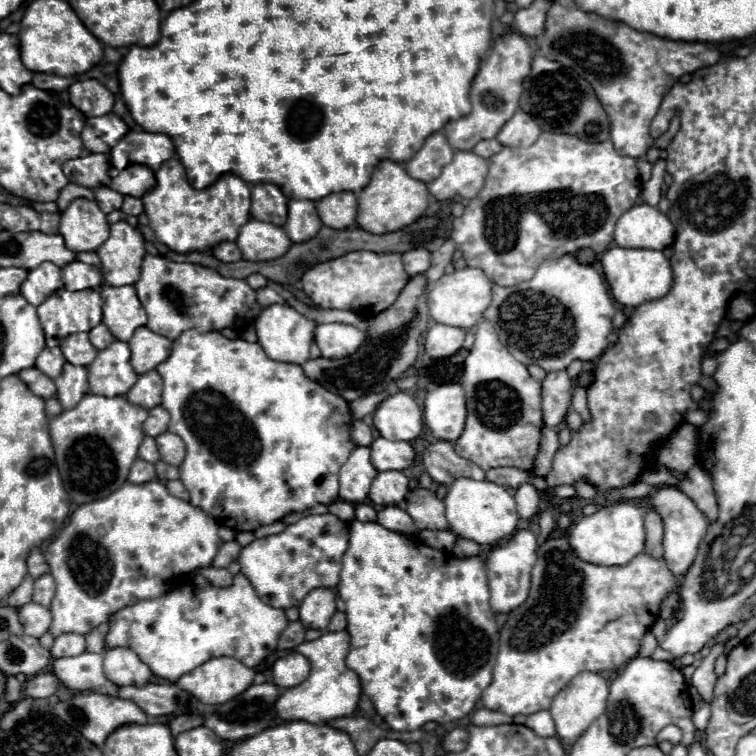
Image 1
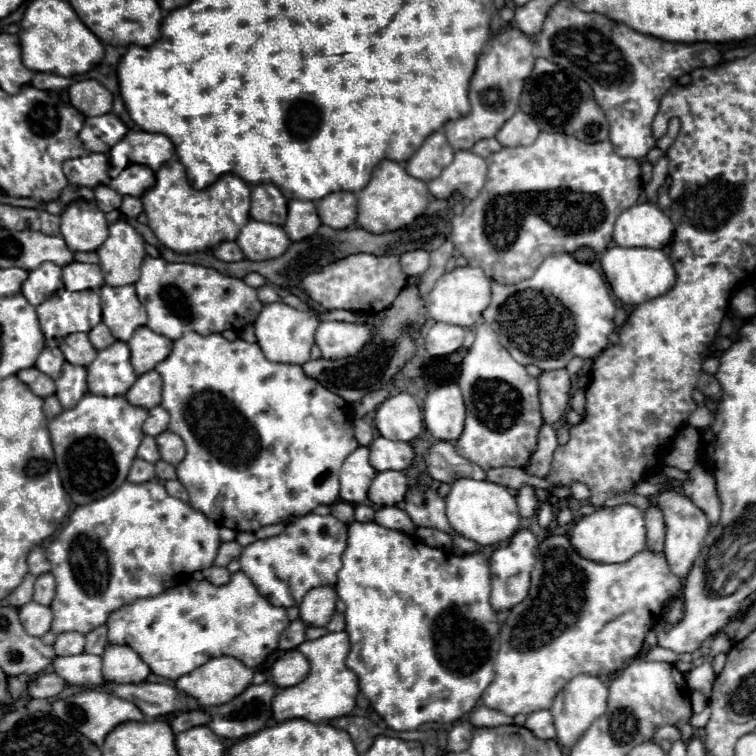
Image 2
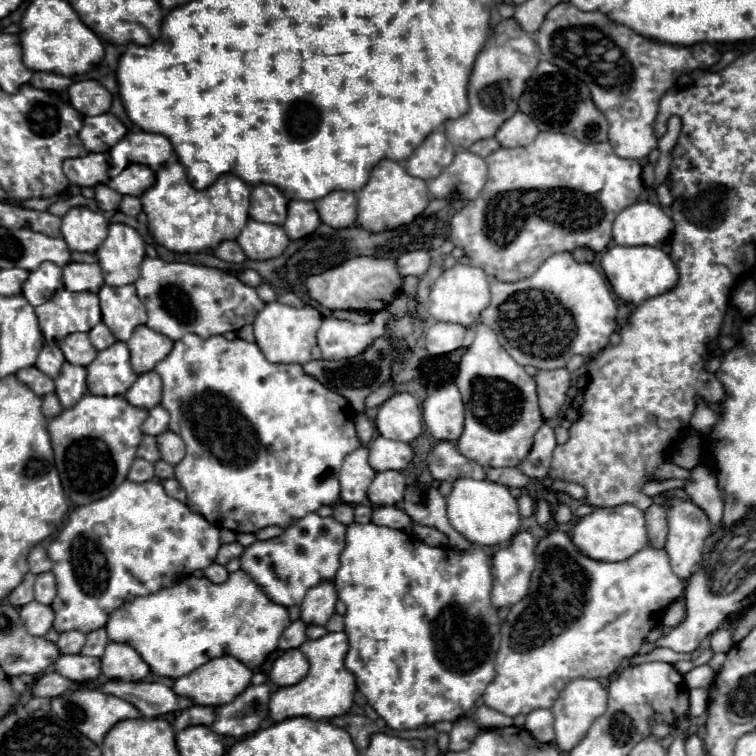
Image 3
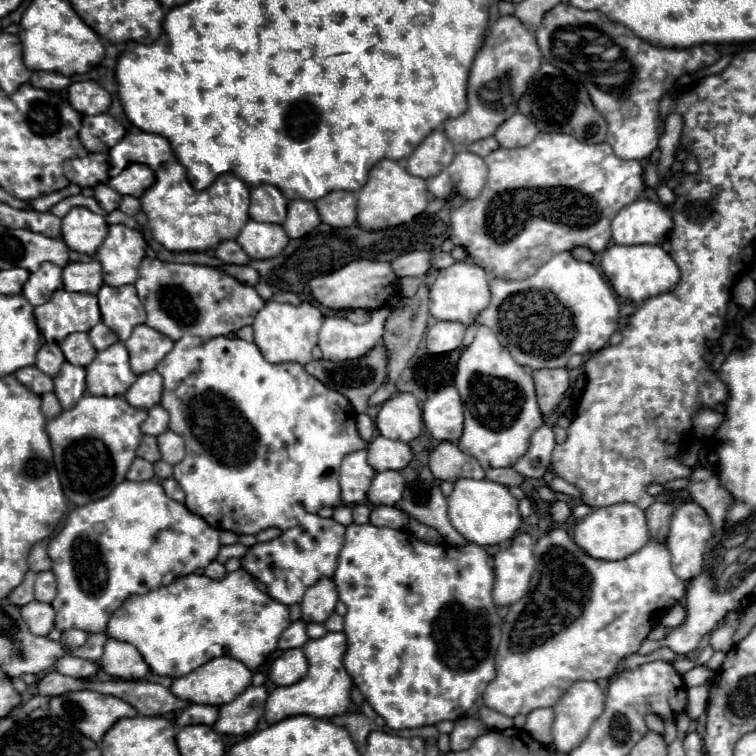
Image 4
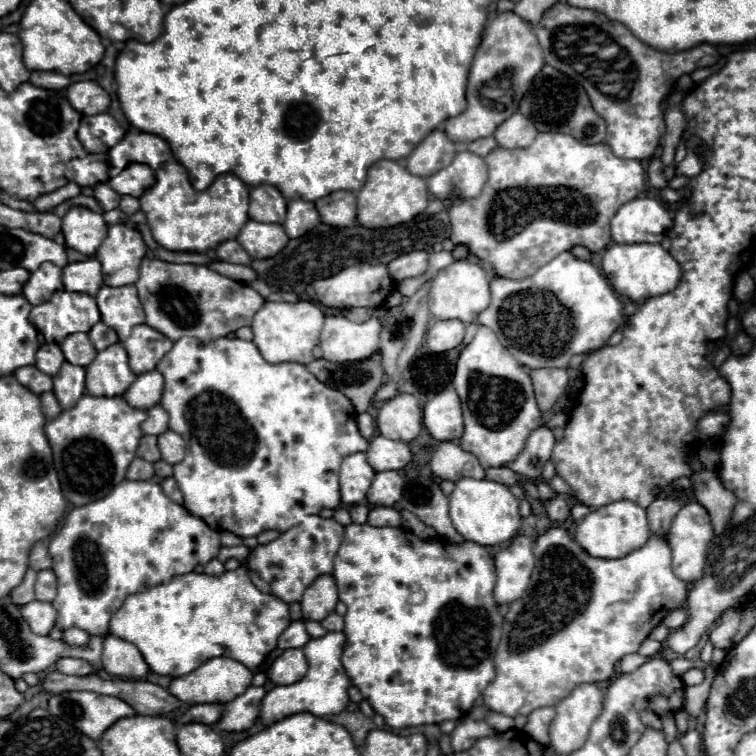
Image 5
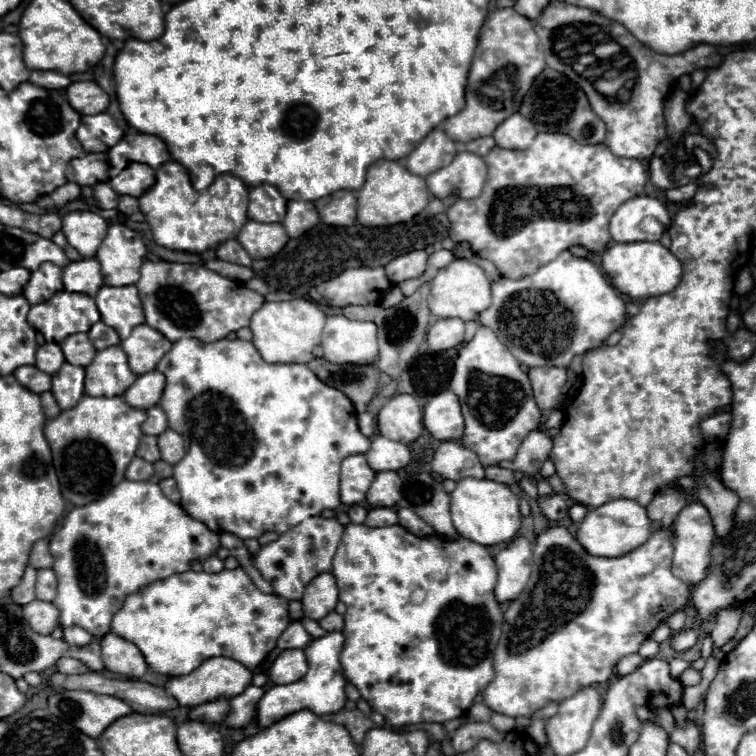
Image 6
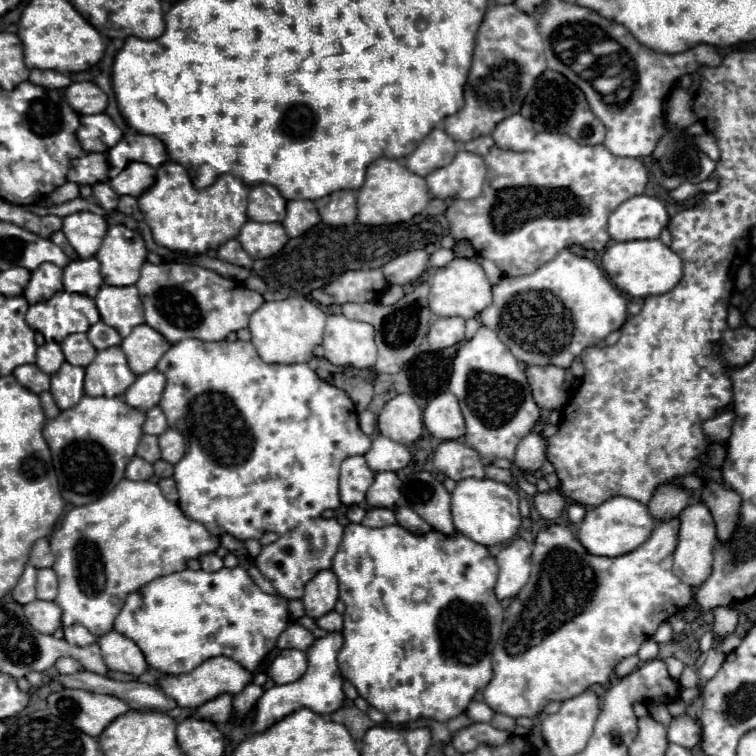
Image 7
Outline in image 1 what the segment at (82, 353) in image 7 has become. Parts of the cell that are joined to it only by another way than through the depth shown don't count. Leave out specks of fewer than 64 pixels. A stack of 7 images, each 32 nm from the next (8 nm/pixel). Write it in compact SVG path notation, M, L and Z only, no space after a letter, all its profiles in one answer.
M82 332L66 336L60 342L60 350L70 364L78 364L78 366L88 366L98 354L98 350L90 344L88 336Z

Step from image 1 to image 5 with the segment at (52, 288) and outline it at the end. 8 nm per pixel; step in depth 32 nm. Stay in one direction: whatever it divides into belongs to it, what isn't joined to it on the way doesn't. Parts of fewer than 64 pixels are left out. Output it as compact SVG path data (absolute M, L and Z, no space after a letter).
M44 262L36 272L30 274L28 284L24 284L24 296L32 306L36 306L48 300L52 292L62 288L62 268L52 262Z

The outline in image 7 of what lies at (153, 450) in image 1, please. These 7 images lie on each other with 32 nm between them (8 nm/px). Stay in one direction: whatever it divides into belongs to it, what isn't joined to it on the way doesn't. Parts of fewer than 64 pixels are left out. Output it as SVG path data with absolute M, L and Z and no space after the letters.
M144 434L140 444L138 444L138 450L136 450L136 456L148 460L148 462L156 462L160 460L160 448L158 448L158 438L156 436L148 436Z

